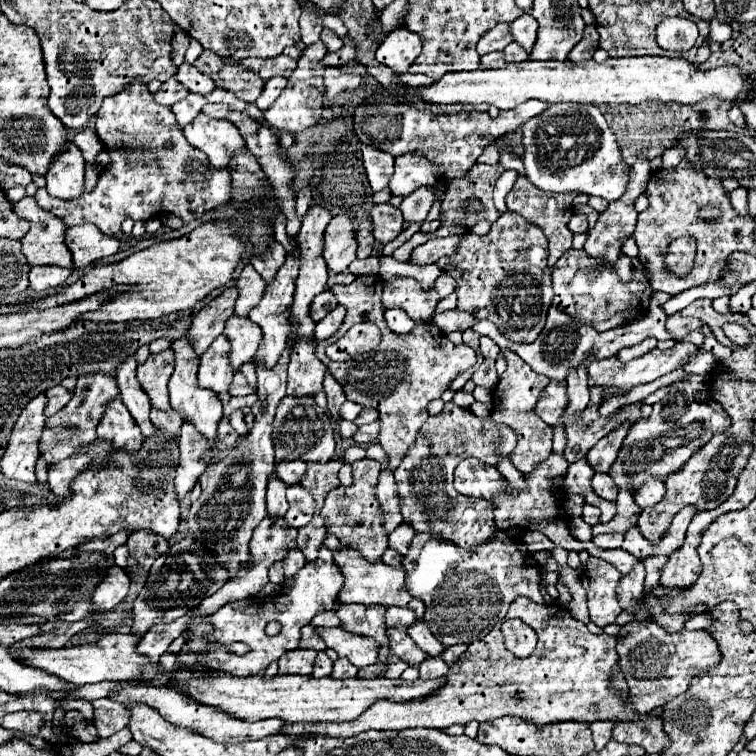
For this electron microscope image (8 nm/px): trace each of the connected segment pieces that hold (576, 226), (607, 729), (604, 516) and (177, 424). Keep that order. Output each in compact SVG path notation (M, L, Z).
M575 213L575 215L571 217L571 221L569 221L569 229L571 229L573 233L583 233L583 231L587 231L587 217L585 217L583 213Z
M597 721L591 723L591 731L593 731L593 741L595 741L595 751L601 751L609 739L611 739L611 729L613 729L615 721Z
M597 499L597 507L601 509L601 523L607 523L607 521L613 519L613 515L615 515L615 503Z
M151 409L151 421L155 425L155 429L159 431L165 431L165 433L171 433L173 437L179 433L181 425L183 425L183 419L177 411L157 411L157 409Z

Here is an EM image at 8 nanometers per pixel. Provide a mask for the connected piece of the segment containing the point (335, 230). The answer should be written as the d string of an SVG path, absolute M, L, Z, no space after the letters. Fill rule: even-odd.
M337 215L325 229L323 239L323 259L327 267L335 273L345 271L351 261L355 261L357 241L353 235L353 223L347 215Z

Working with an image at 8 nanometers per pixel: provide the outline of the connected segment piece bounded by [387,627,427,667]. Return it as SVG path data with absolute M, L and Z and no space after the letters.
M393 627L393 629L387 629L387 635L389 635L389 645L391 645L391 653L401 657L401 659L407 659L407 663L411 667L419 667L421 661L427 657L425 653L421 653L413 639L407 635L407 629L405 627Z

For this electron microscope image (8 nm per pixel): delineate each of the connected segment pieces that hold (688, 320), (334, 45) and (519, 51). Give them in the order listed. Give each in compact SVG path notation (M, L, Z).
M679 312L668 316L666 321L666 330L671 335L672 339L679 341L693 331L701 331L701 321L693 317L681 317Z
M331 29L321 31L321 41L325 43L327 51L339 51L343 47L343 39L339 35L335 35Z
M515 41L509 43L509 47L505 47L503 53L505 53L505 61L507 63L519 63L519 61L527 61L529 59L527 51L521 45L517 45Z

